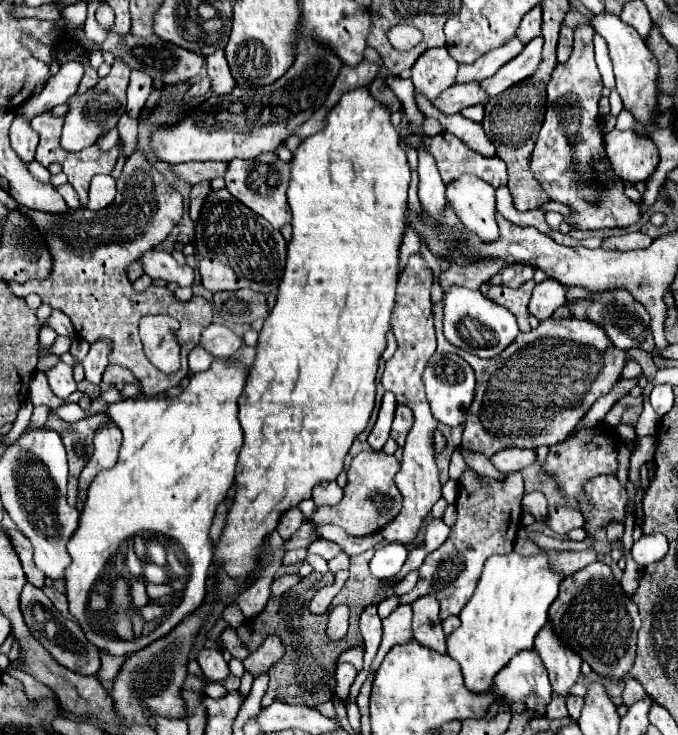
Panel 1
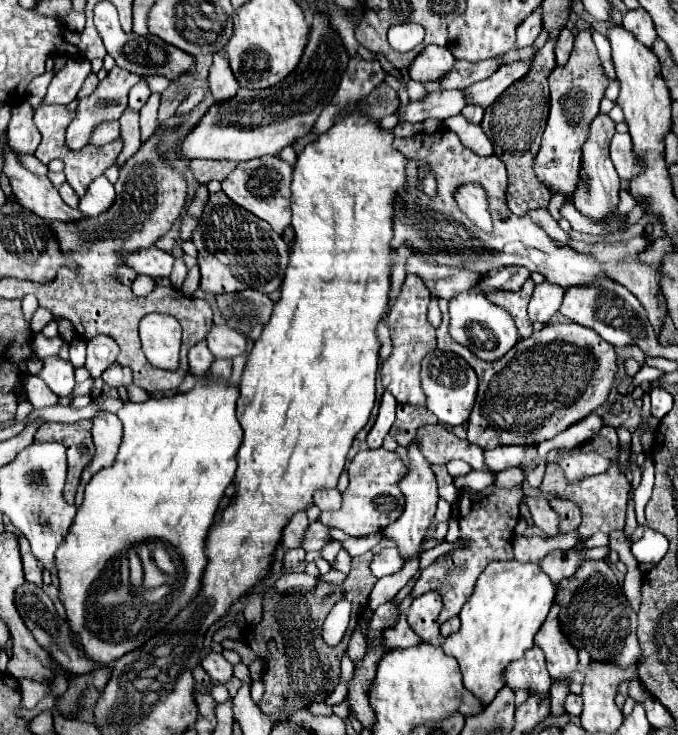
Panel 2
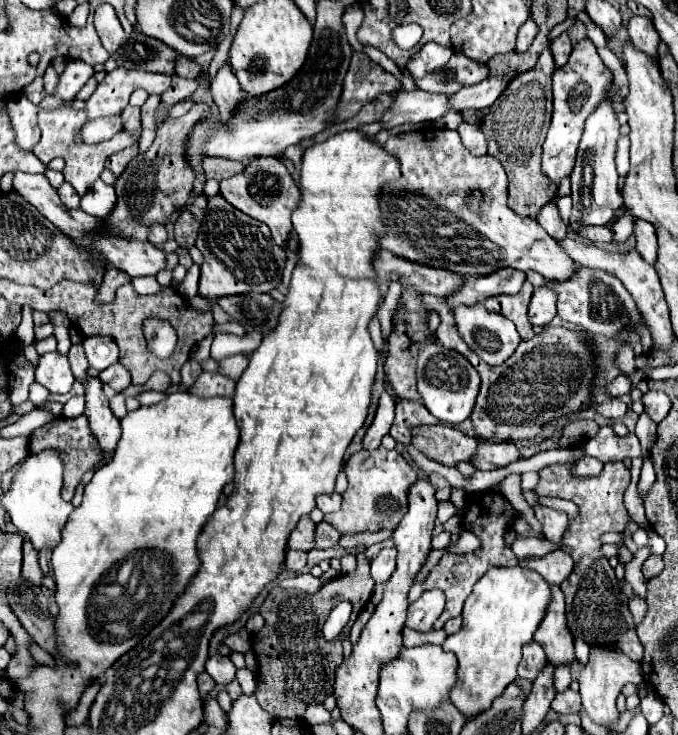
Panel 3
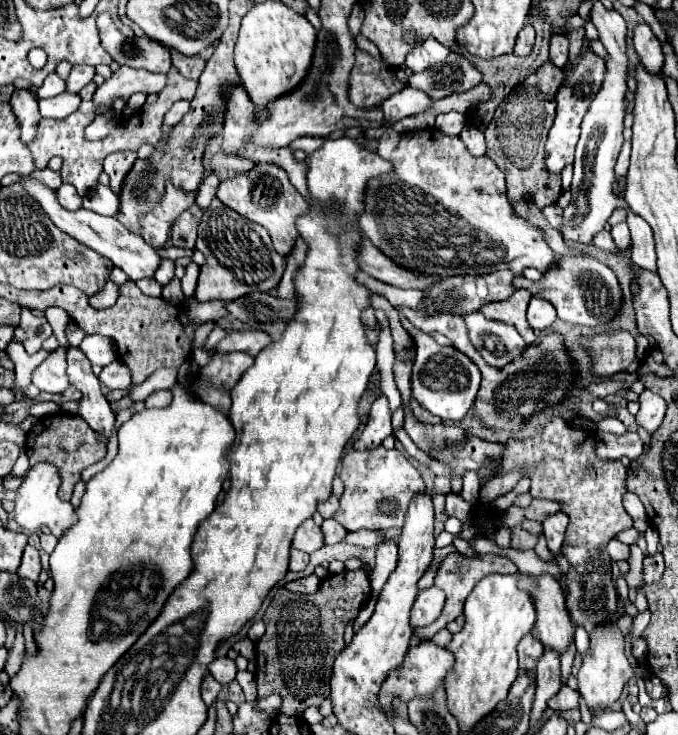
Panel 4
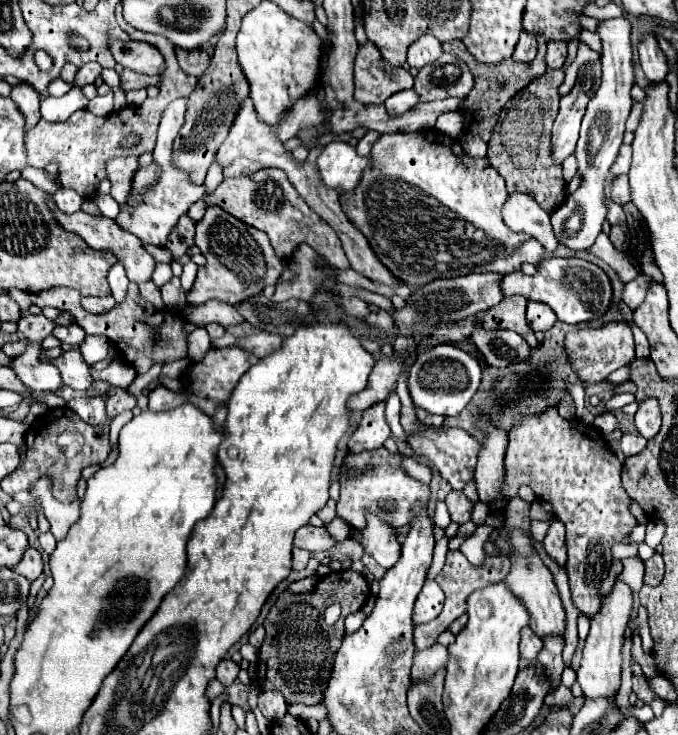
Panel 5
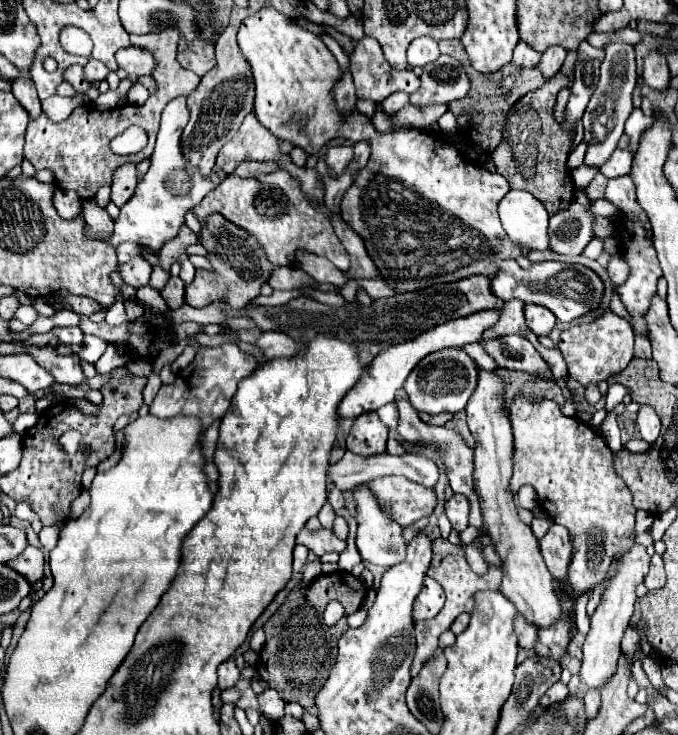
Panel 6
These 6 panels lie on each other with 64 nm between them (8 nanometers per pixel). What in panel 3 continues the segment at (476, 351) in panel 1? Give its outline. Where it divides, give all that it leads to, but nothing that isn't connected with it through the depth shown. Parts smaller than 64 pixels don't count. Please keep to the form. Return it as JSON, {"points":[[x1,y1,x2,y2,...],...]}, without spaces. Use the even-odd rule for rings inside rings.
{"points":[[480,304,472,308,454,308,454,316,460,328,460,334,464,336,464,342,490,366,504,364,522,342,520,334,516,332,516,326,510,320,506,320,504,316,496,316,496,312,488,312]]}

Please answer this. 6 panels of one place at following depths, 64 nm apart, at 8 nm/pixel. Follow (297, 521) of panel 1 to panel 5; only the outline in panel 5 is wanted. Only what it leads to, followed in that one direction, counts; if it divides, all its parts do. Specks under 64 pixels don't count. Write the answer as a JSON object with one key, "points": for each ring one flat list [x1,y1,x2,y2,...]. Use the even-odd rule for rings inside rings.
{"points":[[310,524,302,526,298,532,296,532,296,538,294,538,294,546,298,548,304,548,308,552,322,552,322,550,330,550,334,548,338,542,328,534,328,530,322,526,322,528,314,528]]}

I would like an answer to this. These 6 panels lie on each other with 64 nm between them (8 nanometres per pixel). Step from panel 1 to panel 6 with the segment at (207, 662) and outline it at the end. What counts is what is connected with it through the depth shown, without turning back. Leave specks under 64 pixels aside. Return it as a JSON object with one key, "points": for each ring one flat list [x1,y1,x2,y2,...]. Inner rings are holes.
{"points":[[232,658,226,660,224,664,220,664,220,668,218,668,218,688,220,690,232,688,238,682,238,678,240,678,240,672,238,672,238,668,236,668]]}

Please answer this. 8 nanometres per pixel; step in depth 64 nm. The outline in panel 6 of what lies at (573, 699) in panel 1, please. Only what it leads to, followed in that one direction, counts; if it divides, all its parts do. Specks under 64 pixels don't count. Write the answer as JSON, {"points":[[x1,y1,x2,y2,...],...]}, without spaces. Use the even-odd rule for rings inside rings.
{"points":[[556,682,556,684,552,684,552,686,546,690,546,694,540,698,540,706,546,708,546,706,558,702,558,700,564,700,566,696,568,696,568,688,566,688,566,684]]}

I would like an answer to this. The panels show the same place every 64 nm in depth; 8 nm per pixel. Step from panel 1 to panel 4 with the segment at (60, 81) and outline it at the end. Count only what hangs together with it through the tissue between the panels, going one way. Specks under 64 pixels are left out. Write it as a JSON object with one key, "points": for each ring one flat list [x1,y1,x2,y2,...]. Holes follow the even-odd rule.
{"points":[[74,66,68,80,66,80,66,90,68,92,80,92,88,82,92,82,96,74,96,68,94,66]]}

